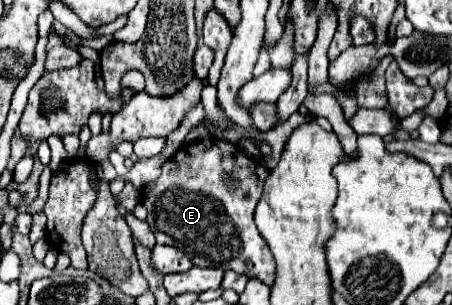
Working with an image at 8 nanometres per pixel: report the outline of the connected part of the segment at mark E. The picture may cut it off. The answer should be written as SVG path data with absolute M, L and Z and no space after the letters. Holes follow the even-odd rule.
M206 137L196 143L186 143L162 165L162 175L142 189L142 203L148 207L146 223L156 235L156 243L172 245L184 251L196 267L220 267L224 271L234 269L236 273L244 273L246 277L258 277L266 285L272 285L272 253L254 225L254 209L260 201L262 187L268 175L270 171L264 165L244 155L242 149L230 141ZM224 175L232 175L236 179L236 189L224 185Z

